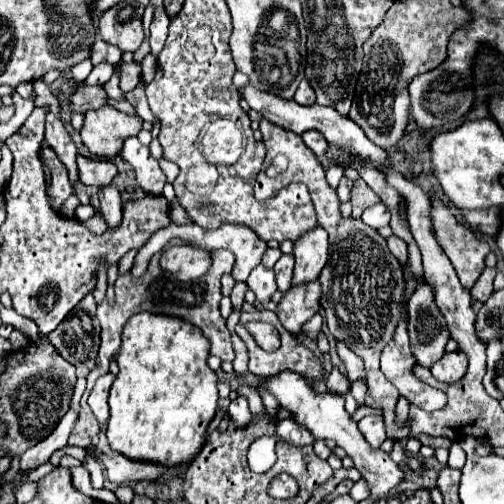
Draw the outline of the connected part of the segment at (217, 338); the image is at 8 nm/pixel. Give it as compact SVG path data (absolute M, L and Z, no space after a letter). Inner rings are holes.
M215 251L213 255L213 265L211 269L189 283L181 283L179 279L175 279L173 275L169 275L167 271L161 271L159 265L159 255L155 255L149 263L149 269L145 271L145 275L141 279L131 279L131 275L123 275L115 281L115 305L109 307L107 299L97 307L97 319L101 323L101 345L99 345L99 357L97 357L97 369L101 373L107 373L109 369L109 361L113 355L117 355L119 347L121 347L121 331L123 325L127 323L127 319L139 311L149 311L149 313L161 313L161 315L173 315L173 317L181 317L193 325L197 325L203 335L211 341L211 355L221 357L223 361L233 361L235 359L235 351L229 339L229 329L227 329L227 321L221 317L219 311L219 301L221 301L221 277L223 275L231 275L233 271L233 263L235 263L235 255L231 251Z

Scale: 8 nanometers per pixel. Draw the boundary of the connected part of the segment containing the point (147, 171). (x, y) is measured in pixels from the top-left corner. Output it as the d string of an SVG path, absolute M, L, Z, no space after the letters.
M137 137L125 139L121 149L121 159L131 163L131 167L137 173L137 183L145 193L159 195L165 185L165 173L159 169L157 159L149 153L149 147L143 147Z

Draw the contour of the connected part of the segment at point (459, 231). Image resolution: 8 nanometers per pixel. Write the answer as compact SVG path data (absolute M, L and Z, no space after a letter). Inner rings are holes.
M431 199L431 203L433 203L431 219L437 241L451 259L461 283L467 289L471 289L473 283L479 279L481 271L485 269L483 259L489 253L489 245L467 225L461 225L457 217L447 207L441 205L439 199Z

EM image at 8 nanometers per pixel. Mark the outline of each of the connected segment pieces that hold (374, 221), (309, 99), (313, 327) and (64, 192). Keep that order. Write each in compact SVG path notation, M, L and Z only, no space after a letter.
M377 203L373 207L367 207L363 211L363 217L361 217L367 225L375 227L375 229L381 229L381 227L387 227L389 221L391 221L391 213L389 209L383 205L383 203Z
M307 79L301 81L301 85L299 85L297 93L295 93L295 101L299 105L313 105L315 103L315 95L313 95L313 89L311 89L311 85L309 85Z
M315 313L311 319L309 319L309 323L305 323L303 325L303 331L309 335L309 337L317 337L317 333L321 331L321 323L323 323L323 318L319 313Z
M43 143L41 159L43 159L43 163L51 169L51 183L49 183L49 187L47 187L51 207L53 207L55 211L59 211L59 205L73 193L73 187L71 187L71 183L69 183L69 173L65 171L65 165L57 159L57 153L47 147L47 143Z

